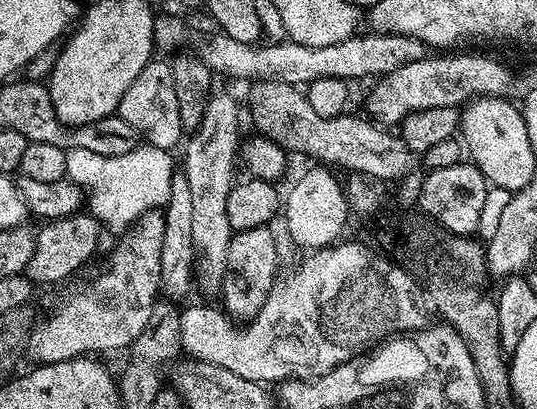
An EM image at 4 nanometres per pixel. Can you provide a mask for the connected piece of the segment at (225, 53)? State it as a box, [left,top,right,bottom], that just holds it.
[196,30,427,86]

